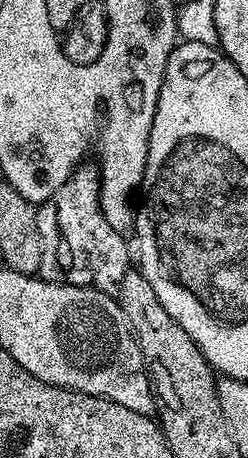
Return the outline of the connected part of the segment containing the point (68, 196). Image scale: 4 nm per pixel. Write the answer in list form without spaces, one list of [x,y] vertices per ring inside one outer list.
[[[88,165],[77,166],[75,172],[45,202],[39,203],[36,219],[44,255],[40,261],[38,274],[47,282],[65,282],[71,286],[92,286],[96,290],[115,295],[130,269],[128,246],[124,243],[125,235],[121,231],[110,228],[110,220],[104,213],[100,200],[100,171],[95,165]]]

